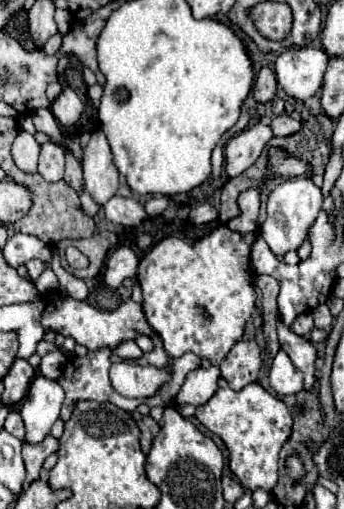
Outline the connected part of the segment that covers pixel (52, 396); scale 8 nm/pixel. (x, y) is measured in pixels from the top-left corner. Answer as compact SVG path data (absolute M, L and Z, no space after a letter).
M37 375L29 387L29 393L21 405L21 417L25 423L25 443L41 443L53 423L59 419L63 391L55 381Z

